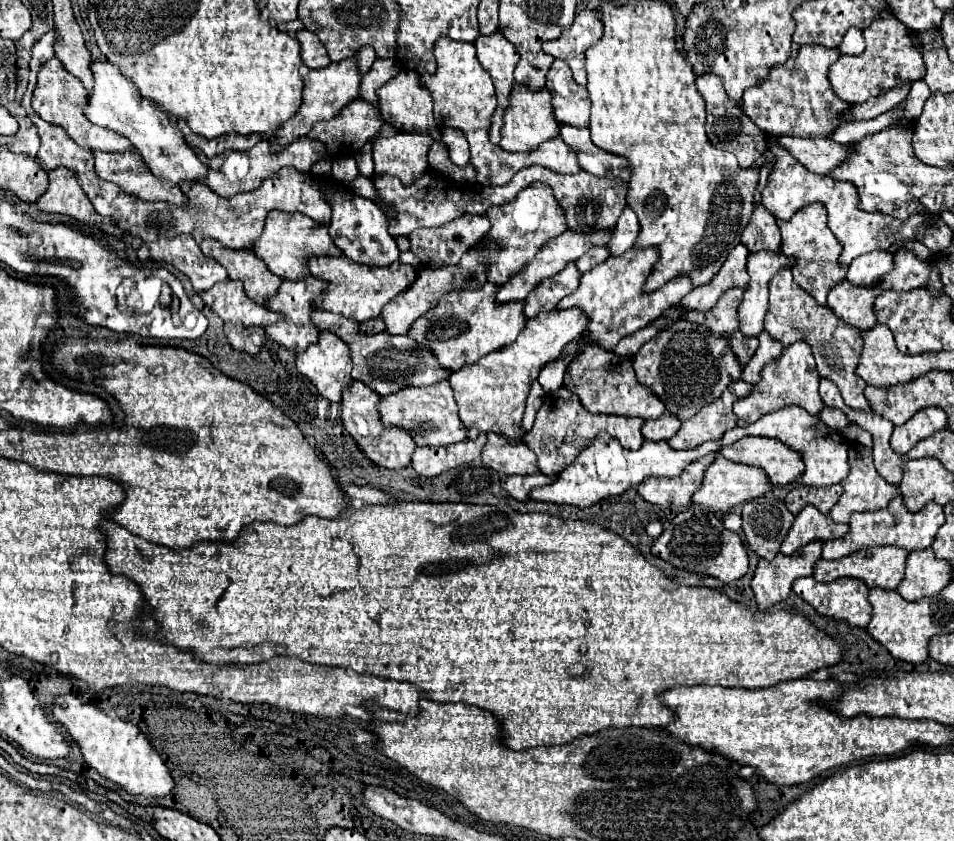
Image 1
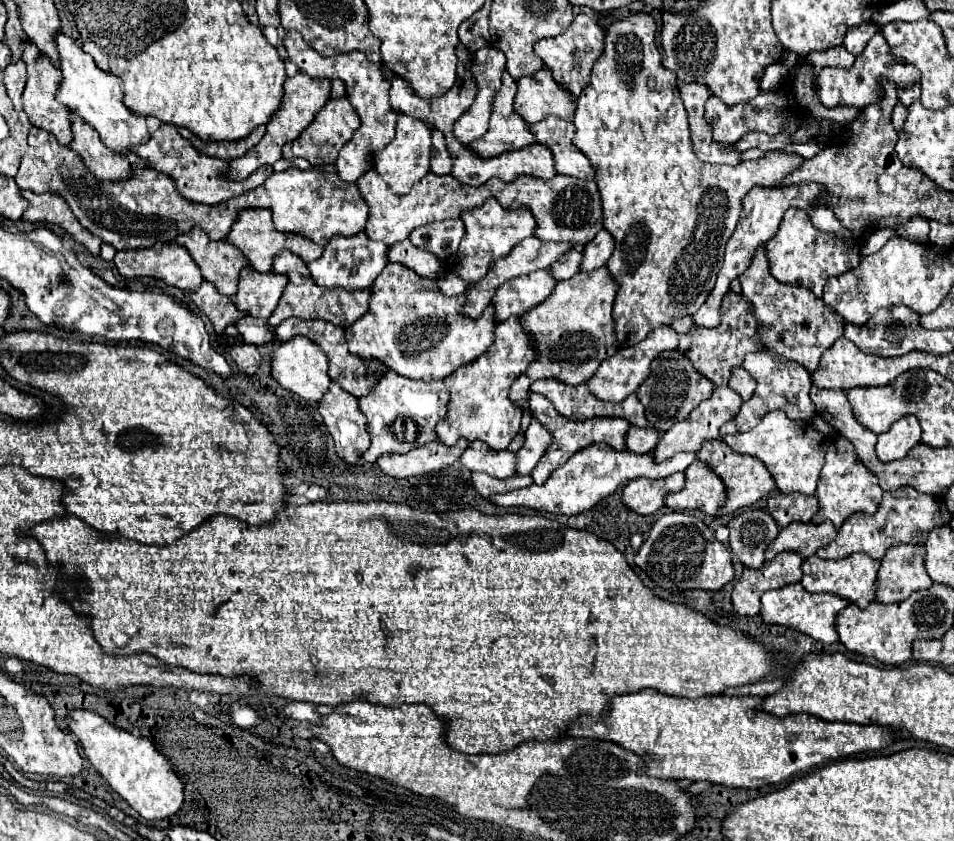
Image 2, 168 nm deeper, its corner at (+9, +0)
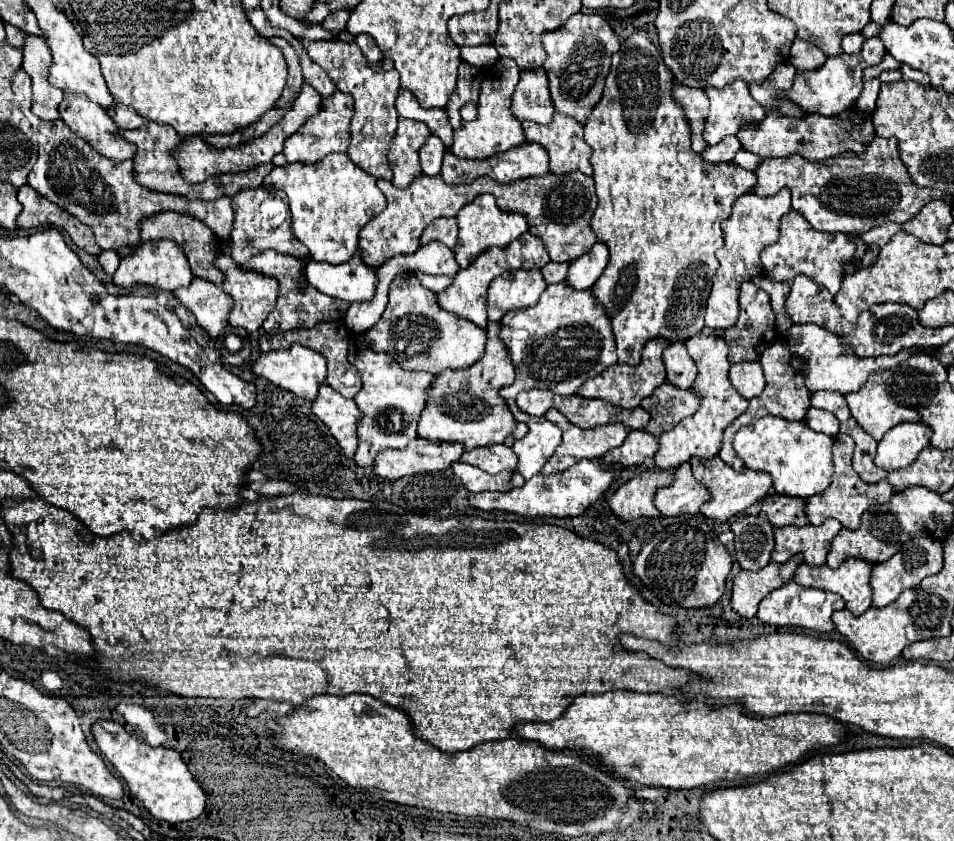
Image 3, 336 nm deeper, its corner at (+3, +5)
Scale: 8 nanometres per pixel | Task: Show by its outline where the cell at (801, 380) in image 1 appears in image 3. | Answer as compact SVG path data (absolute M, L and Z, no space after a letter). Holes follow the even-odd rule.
M773 342L771 346L767 346L767 350L759 356L759 362L763 366L763 372L765 372L765 380L767 380L767 386L763 390L763 394L751 402L751 408L747 412L743 412L737 420L731 422L731 426L727 426L727 438L723 438L723 444L721 444L721 450L719 450L719 456L723 458L723 462L727 462L729 466L733 466L735 470L743 470L743 462L735 456L735 450L733 450L733 436L735 432L745 426L745 424L751 424L753 420L765 416L765 414L773 414L773 416L781 416L781 418L787 418L787 420L803 420L809 406L811 406L811 392L805 384L805 358L799 358L795 356L785 344L781 342Z

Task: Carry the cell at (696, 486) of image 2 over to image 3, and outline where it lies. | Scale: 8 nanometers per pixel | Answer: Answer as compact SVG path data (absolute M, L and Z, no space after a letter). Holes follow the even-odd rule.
M689 462L677 468L675 482L671 486L659 488L655 494L655 506L663 516L697 514L707 500L711 500L711 492L695 480Z

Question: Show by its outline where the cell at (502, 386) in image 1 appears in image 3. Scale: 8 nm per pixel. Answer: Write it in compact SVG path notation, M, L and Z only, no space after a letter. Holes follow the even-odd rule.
M489 322L485 356L465 370L445 370L435 376L435 386L431 388L427 410L423 410L419 420L421 438L461 442L469 450L475 446L503 444L505 438L513 434L517 420L513 418L499 392L503 386L509 386L515 380L515 364L511 360L509 348L499 338L499 332L501 322Z

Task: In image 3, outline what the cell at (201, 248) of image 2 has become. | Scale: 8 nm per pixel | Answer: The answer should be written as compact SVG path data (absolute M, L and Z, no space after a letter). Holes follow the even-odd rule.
M163 212L159 216L151 216L141 222L141 242L143 240L163 240L163 238L171 238L183 246L195 276L205 278L205 280L213 282L215 286L223 286L225 274L215 266L217 236L215 236L215 232L209 230L209 226L205 222L201 222L199 218L193 218L189 214L179 214L179 212Z

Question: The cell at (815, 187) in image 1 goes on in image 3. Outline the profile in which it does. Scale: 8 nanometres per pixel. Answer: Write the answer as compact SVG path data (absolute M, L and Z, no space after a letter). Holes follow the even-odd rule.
M783 188L775 196L765 196L765 198L757 196L755 192L747 192L739 200L735 200L731 218L723 224L725 246L717 250L717 260L721 266L713 278L713 288L707 300L705 326L713 330L725 330L737 322L739 286L751 276L757 276L763 272L761 250L779 240L779 220L789 210L791 210L791 190L789 188Z

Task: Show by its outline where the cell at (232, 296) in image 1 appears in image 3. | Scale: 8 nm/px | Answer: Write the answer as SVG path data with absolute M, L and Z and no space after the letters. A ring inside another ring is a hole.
M195 278L189 288L179 288L175 296L185 308L189 308L197 322L209 332L211 338L217 338L227 326L227 318L233 308L233 300L219 286L209 280Z

